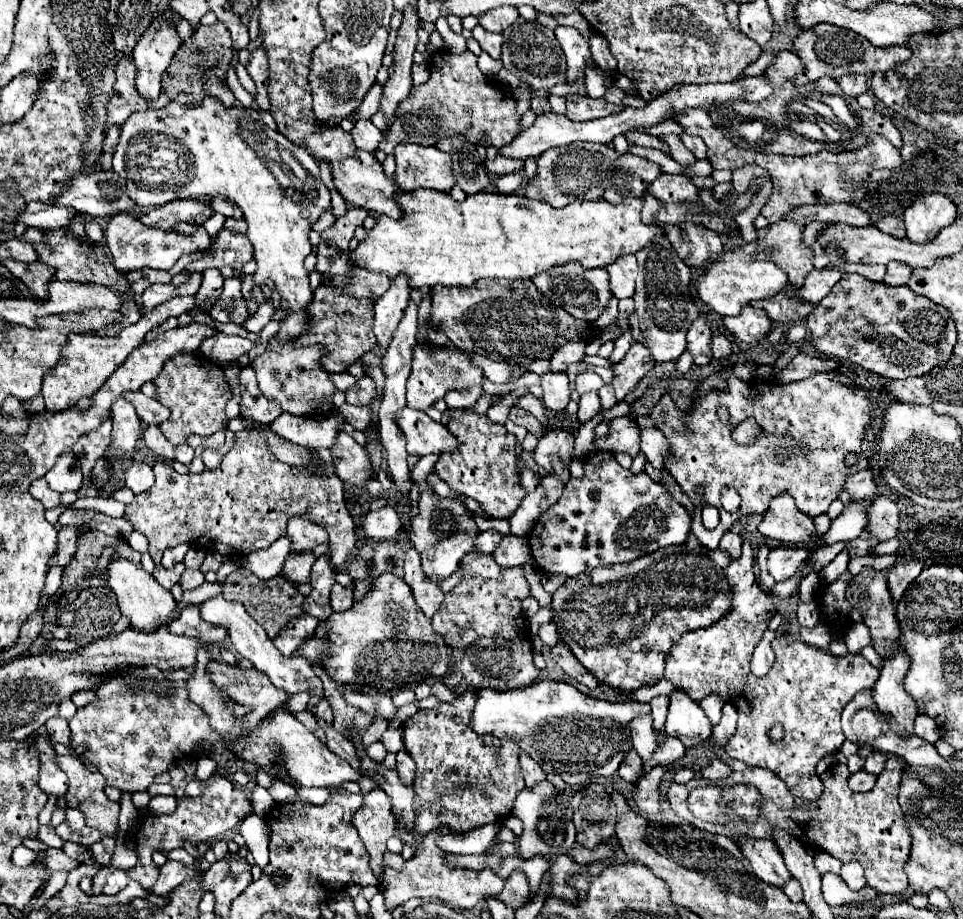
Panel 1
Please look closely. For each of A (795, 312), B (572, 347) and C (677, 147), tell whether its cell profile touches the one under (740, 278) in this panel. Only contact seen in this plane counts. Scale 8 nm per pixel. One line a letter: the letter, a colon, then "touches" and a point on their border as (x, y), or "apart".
A: touches (770, 296)
B: apart
C: apart

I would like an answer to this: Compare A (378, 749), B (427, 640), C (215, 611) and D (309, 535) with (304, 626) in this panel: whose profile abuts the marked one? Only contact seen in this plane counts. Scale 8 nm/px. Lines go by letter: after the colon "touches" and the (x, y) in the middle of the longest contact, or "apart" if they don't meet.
A: apart
B: touches (308, 639)
C: touches (281, 652)
D: apart

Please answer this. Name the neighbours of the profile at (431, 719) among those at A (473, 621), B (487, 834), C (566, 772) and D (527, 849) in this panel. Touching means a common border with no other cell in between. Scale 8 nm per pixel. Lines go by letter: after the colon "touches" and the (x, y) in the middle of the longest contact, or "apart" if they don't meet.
A: touches (466, 690)
B: touches (481, 825)
C: touches (470, 720)
D: touches (514, 799)

